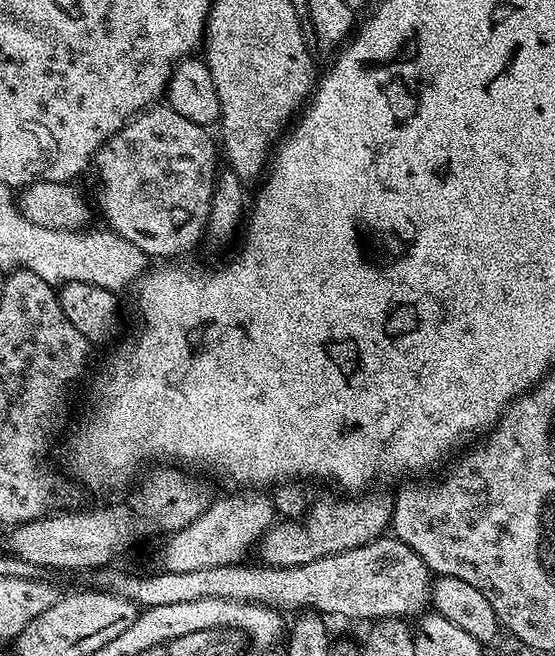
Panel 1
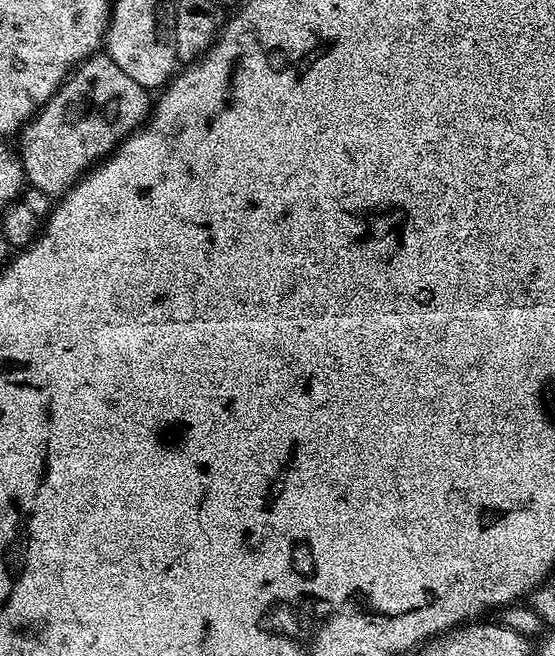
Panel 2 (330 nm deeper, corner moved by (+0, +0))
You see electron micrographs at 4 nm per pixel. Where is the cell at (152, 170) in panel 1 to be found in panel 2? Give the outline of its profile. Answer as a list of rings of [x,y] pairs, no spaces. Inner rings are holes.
[[[107,54],[89,56],[81,60],[72,69],[60,89],[40,107],[40,111],[24,125],[19,133],[20,148],[18,155],[20,165],[24,168],[24,179],[42,194],[59,198],[76,185],[77,180],[112,151],[147,121],[150,115],[149,89],[138,86],[130,74],[124,73]]]

